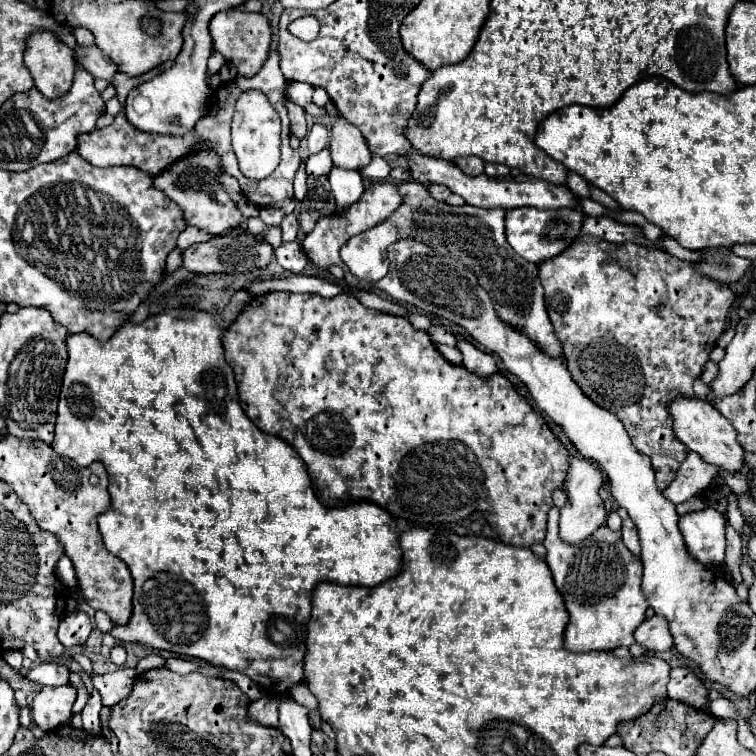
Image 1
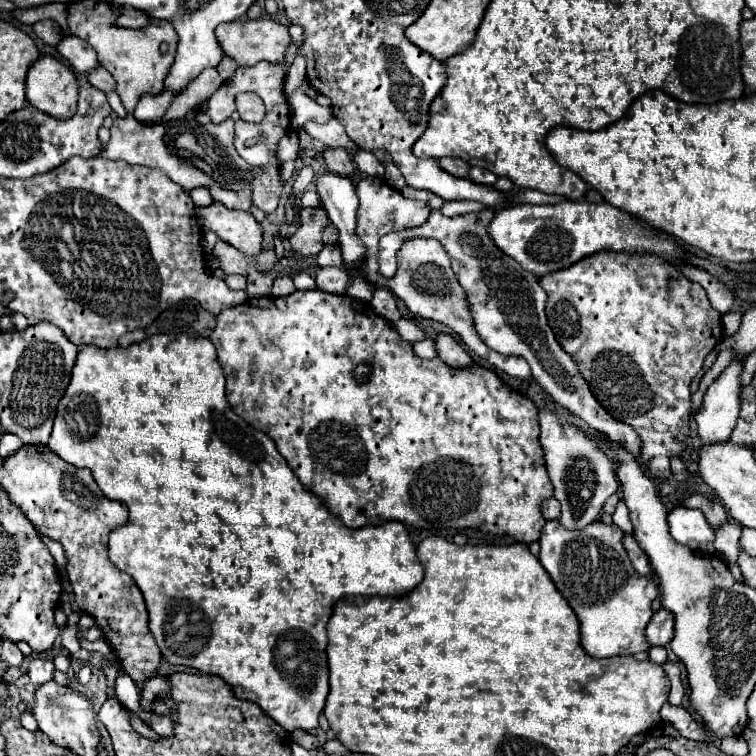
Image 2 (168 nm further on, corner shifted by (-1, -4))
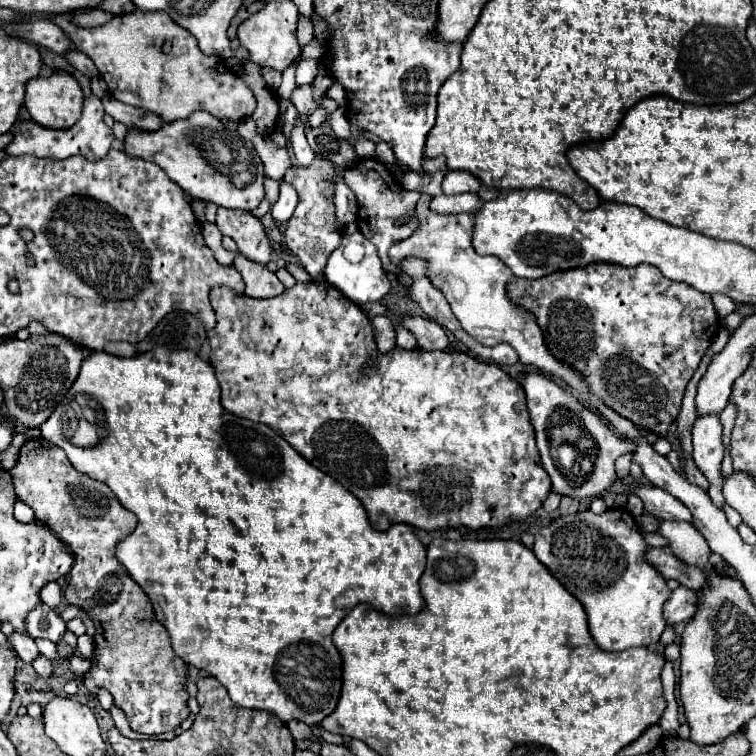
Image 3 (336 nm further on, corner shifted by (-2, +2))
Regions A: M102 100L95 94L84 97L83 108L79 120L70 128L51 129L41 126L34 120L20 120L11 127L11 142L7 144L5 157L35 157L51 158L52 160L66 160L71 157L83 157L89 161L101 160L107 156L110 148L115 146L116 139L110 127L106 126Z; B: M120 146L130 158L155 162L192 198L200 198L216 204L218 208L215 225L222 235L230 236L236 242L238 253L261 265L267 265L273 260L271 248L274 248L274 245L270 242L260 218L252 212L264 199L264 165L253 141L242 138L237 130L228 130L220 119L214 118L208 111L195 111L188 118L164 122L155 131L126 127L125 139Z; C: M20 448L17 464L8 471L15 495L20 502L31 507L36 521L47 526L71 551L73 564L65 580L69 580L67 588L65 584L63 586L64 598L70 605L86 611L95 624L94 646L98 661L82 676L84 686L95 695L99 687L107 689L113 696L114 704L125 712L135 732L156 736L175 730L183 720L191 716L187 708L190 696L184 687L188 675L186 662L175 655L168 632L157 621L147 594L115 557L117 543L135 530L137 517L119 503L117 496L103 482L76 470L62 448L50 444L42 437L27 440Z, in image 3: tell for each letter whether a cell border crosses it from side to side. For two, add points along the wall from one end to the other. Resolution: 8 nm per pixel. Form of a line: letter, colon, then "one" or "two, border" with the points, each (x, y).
A: one
B: two, border (218, 207), (240, 208), (251, 211)
C: one

